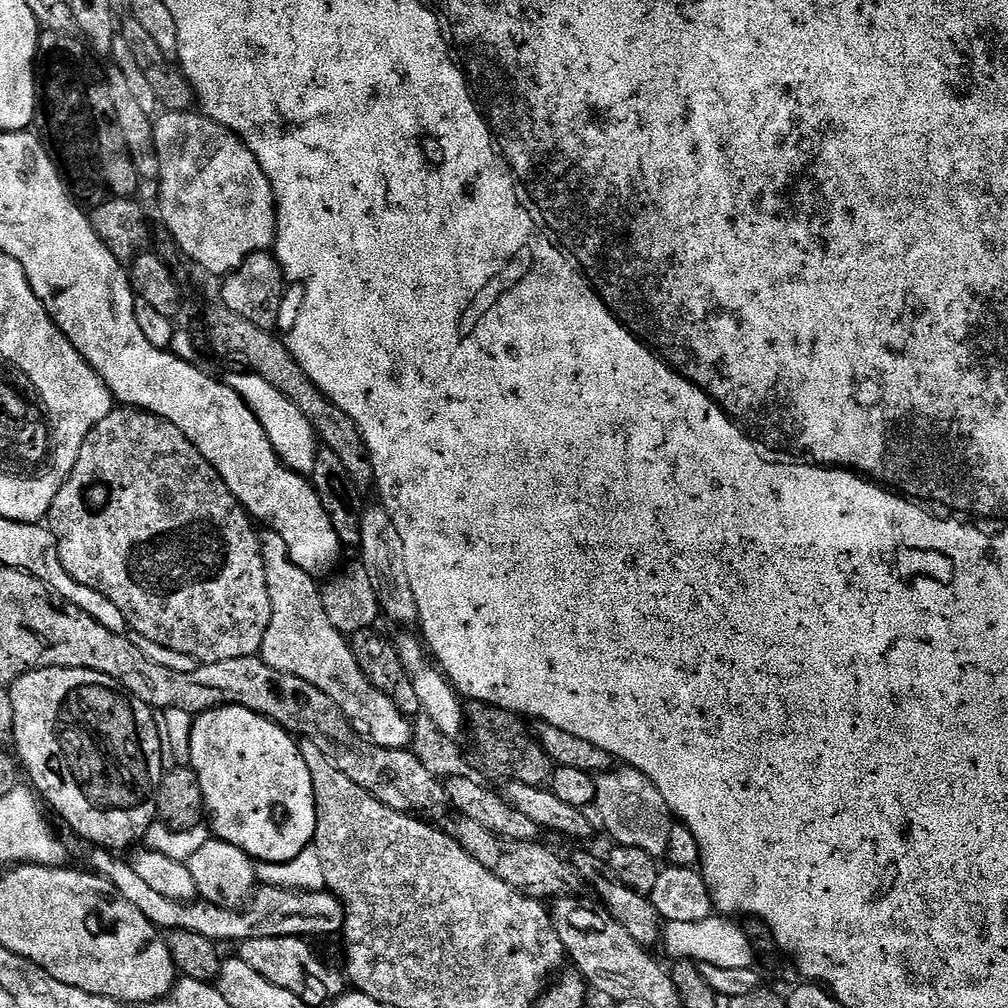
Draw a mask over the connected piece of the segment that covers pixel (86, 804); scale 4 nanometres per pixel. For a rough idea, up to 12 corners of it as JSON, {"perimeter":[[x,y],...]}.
{"perimeter":[[106,674],[11,681],[31,787],[97,849],[139,845],[157,713]]}

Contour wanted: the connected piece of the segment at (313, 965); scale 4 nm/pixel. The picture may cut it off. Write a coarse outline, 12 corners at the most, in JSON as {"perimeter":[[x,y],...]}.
{"perimeter":[[299,936],[254,938],[238,956],[310,1006],[345,995],[346,976]]}

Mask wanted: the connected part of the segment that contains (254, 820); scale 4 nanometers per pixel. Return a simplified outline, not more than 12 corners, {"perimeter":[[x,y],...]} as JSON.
{"perimeter":[[254,710],[193,719],[215,839],[261,864],[315,841],[299,743]]}

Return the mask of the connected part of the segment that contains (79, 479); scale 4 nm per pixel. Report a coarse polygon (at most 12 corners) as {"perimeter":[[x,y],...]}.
{"perimeter":[[113,407],[46,524],[131,631],[257,655],[259,533],[166,418]]}

